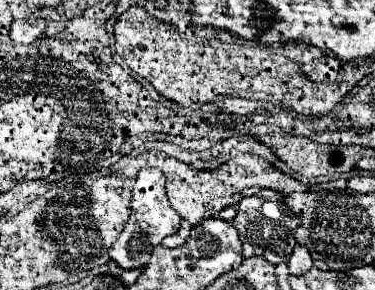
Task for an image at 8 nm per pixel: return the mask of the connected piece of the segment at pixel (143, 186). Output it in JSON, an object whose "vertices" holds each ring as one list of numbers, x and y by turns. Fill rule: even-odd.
{"vertices":[[141,169,133,187,131,199,131,217,119,235,119,239,109,249,109,257,117,261,123,269,141,269,149,263,149,255,155,245,159,245,165,237,175,235,181,225,181,215,169,205,165,193,165,175,161,169]]}

